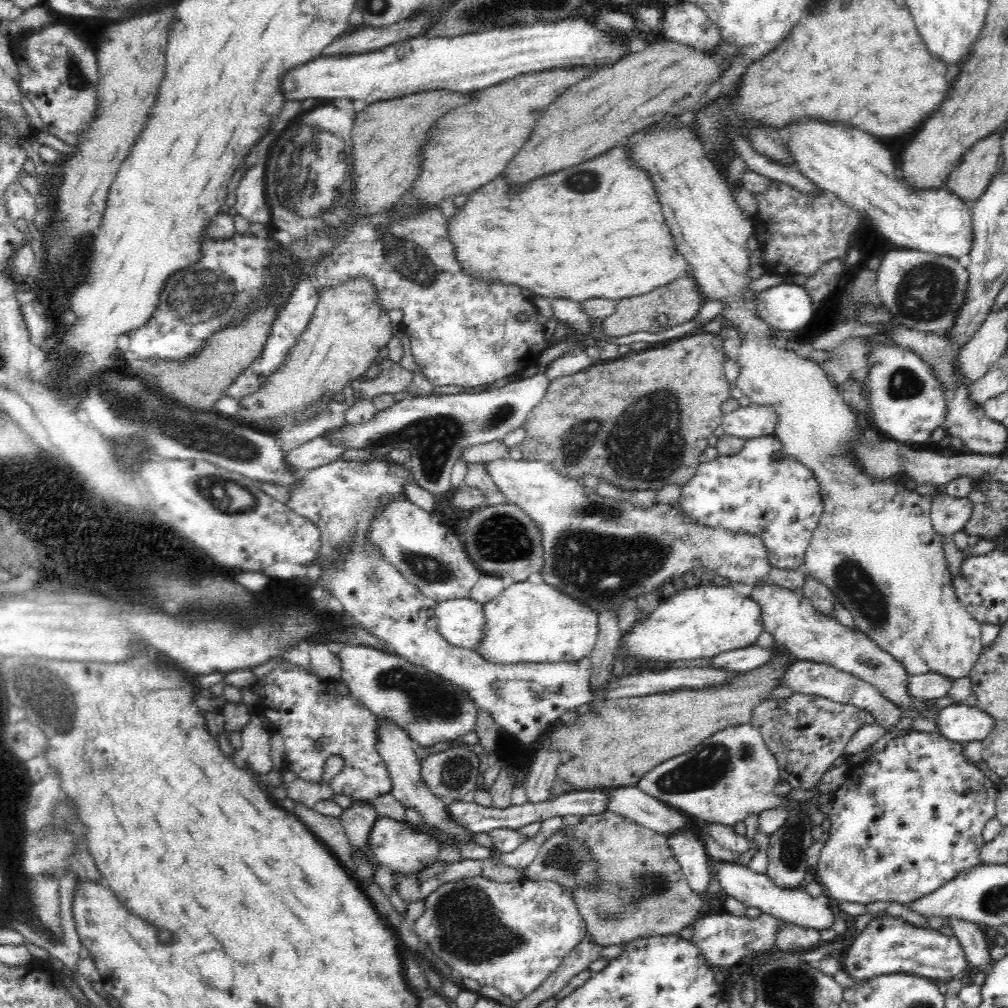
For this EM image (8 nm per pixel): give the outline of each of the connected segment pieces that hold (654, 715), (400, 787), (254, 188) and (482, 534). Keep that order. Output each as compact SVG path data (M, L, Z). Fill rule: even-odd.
M782 652L780 654L777 654L776 656L772 656L772 660L768 660L768 662L766 662L766 664L762 664L762 666L758 666L758 668L754 668L754 670L748 670L748 672L738 673L738 676L736 676L736 680L734 680L734 678L732 678L732 680L726 680L726 682L722 682L722 684L714 684L714 686L706 686L706 688L704 688L704 690L674 690L674 692L672 692L672 691L661 692L658 694L651 694L650 696L645 696L645 697L624 697L624 698L619 698L619 699L608 699L602 706L600 706L600 708L597 711L590 711L589 713L580 715L578 720L576 721L576 723L573 725L569 725L569 724L565 725L562 723L562 721L558 720L558 722L556 722L556 725L554 726L554 728L552 728L552 730L550 730L546 734L546 740L544 740L544 742L546 742L547 738L549 737L549 738L551 738L551 740L555 740L555 742L557 742L557 746L559 746L559 752L561 752L561 753L559 754L560 766L558 766L557 778L558 779L561 778L562 780L564 780L564 782L568 782L568 784L572 784L572 786L576 786L576 788L580 789L581 791L582 790L594 791L598 788L618 788L618 787L622 787L622 786L634 786L636 784L636 782L638 782L638 780L640 780L640 778L642 778L642 776L644 776L644 774L647 774L650 770L653 770L656 766L659 766L662 762L665 762L665 760L668 760L668 758L674 758L674 756L678 756L678 754L684 754L684 752L692 750L692 748L694 748L695 746L698 746L699 743L702 743L702 742L706 741L707 739L709 739L711 737L710 734L712 734L712 735L716 734L719 730L722 730L723 728L726 728L726 727L738 726L738 725L750 723L752 720L753 714L754 714L754 709L758 705L761 705L762 702L764 702L765 700L770 699L769 692L773 691L775 688L778 688L781 685L781 676L785 673L787 666L791 665L794 661L796 661L796 659L793 659L787 653Z
M377 718L376 720L376 751L380 759L386 764L386 773L390 777L392 796L405 808L414 808L422 814L423 821L428 826L434 826L443 832L443 838L450 837L458 842L470 842L470 831L454 823L446 811L446 804L430 792L426 783L420 777L420 760L416 757L416 745L404 728L398 726L393 720Z
M258 154L256 164L246 169L235 190L236 202L233 211L244 216L248 222L262 222L268 225L270 209L264 198L265 168L266 157Z
M508 502L473 510L462 536L463 548L471 564L482 574L502 579L504 588L524 582L529 574L540 572L544 565L539 529L518 506Z

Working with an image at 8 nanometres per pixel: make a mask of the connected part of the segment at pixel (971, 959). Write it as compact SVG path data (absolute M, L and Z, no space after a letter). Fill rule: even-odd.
M950 919L950 924L964 951L968 969L988 974L993 966L990 958L993 943L984 937L981 927L960 919Z

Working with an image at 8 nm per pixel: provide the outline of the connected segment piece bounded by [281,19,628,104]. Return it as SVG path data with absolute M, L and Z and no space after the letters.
M568 19L552 24L536 22L530 26L512 26L458 38L426 40L421 35L410 40L412 54L404 60L396 57L396 48L400 44L393 43L368 54L314 58L282 76L282 95L286 96L286 100L350 98L372 104L438 88L477 92L529 73L542 73L556 68L603 68L604 65L616 63L620 54L628 50L622 46L622 42L612 40L607 32L600 32L596 26L582 19Z

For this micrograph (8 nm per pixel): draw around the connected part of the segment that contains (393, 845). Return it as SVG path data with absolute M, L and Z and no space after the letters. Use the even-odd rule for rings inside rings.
M379 816L368 832L368 852L372 852L375 862L391 874L418 874L424 868L438 861L442 846L441 837L432 832L424 832L408 821L400 822L393 818Z

